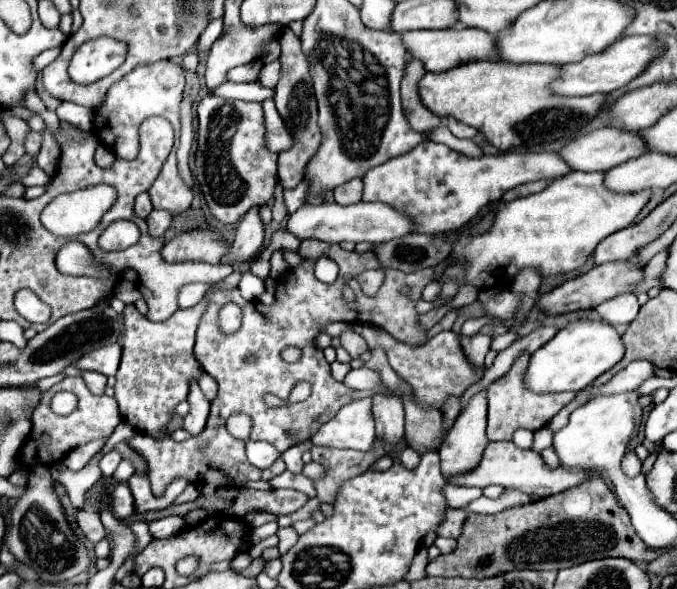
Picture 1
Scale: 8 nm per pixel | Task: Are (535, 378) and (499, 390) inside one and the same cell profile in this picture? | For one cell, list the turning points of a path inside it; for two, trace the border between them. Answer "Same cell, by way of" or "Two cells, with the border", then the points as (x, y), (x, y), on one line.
Two cells, with the border (530, 353), (530, 360), (525, 368), (523, 378), (525, 390), (533, 394), (572, 392), (576, 395)

